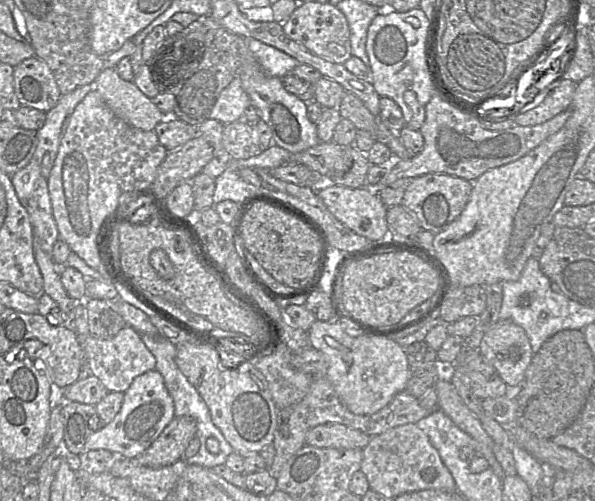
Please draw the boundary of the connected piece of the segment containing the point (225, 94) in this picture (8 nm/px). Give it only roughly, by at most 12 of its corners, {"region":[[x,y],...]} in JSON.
{"region":[[237,75],[218,96],[209,119],[241,120],[251,100]]}

